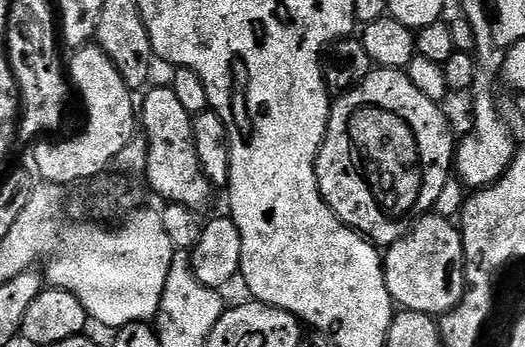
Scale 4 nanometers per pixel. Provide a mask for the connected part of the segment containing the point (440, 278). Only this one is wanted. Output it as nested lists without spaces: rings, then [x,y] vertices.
[[[424,216],[401,240],[386,247],[383,258],[385,284],[396,307],[442,316],[457,308],[467,292],[467,258],[463,255],[460,227],[447,218]]]

